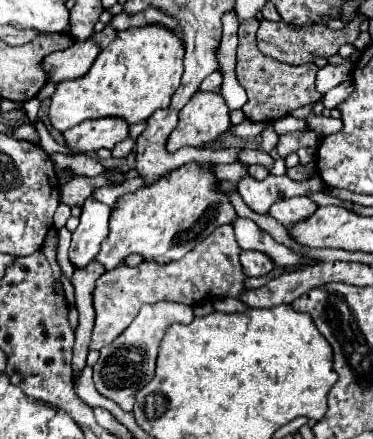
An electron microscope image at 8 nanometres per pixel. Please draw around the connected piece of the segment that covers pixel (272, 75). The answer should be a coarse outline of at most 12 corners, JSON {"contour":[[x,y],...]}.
{"contour":[[258,20],[238,28],[242,112],[266,122],[322,98],[316,64],[288,66],[256,46]]}

